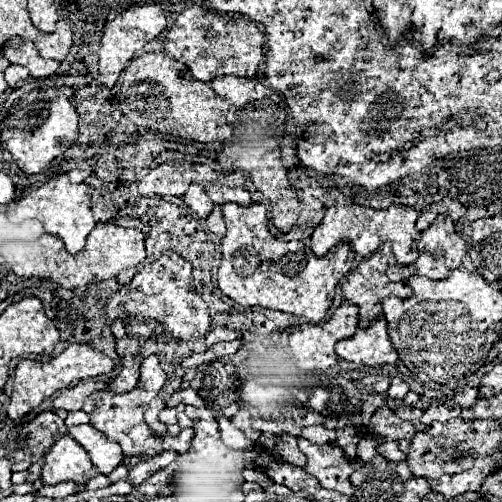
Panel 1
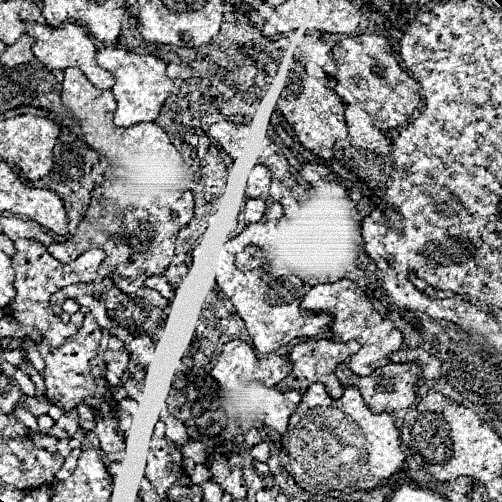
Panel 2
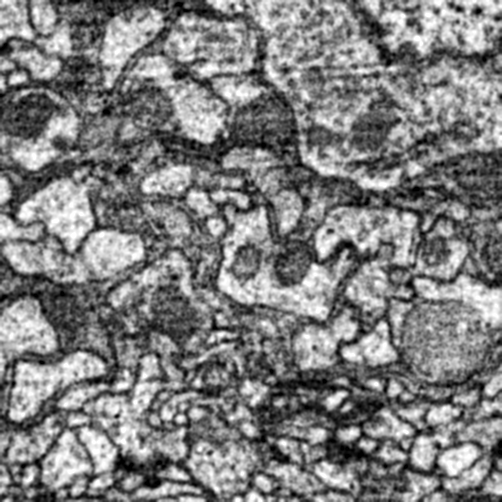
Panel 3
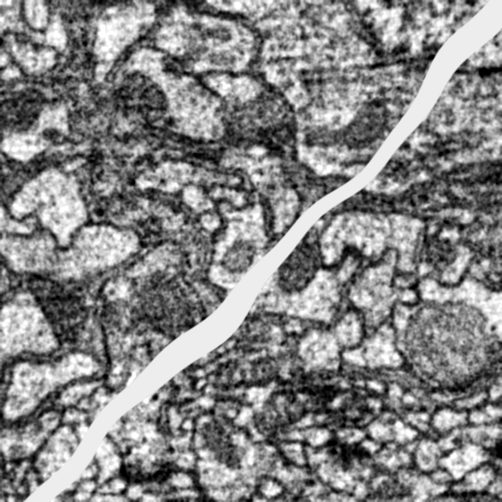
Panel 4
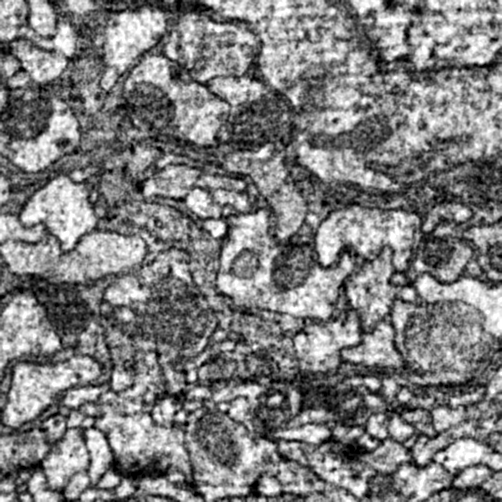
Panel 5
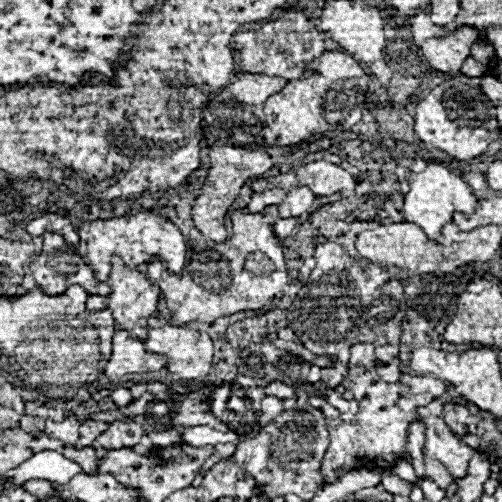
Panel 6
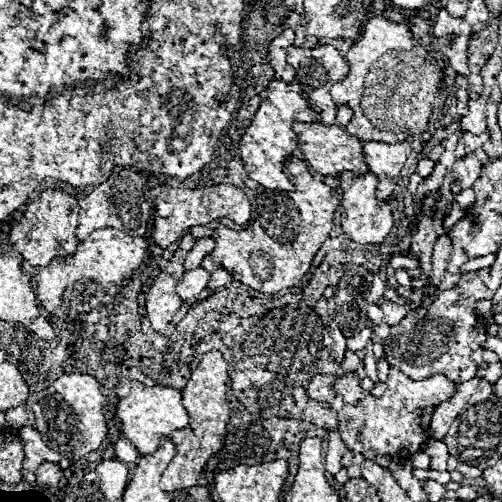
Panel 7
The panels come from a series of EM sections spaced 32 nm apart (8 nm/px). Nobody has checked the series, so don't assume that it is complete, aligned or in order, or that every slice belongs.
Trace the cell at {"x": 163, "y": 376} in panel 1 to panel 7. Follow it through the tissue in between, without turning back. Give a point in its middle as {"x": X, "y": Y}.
{"x": 397, "y": 424}

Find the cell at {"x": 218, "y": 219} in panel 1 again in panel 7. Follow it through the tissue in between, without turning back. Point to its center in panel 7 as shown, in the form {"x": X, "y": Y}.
{"x": 220, "y": 277}

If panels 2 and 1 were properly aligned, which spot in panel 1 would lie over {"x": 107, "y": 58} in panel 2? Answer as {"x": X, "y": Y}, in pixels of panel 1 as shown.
{"x": 21, "y": 212}

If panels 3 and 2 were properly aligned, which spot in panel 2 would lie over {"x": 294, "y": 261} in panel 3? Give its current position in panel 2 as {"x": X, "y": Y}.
{"x": 283, "y": 291}

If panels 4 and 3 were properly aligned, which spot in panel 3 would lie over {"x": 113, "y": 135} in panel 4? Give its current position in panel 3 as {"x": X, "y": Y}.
{"x": 121, "y": 142}

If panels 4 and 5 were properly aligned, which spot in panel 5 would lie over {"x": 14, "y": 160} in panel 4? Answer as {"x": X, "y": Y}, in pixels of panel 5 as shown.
{"x": 25, "y": 169}

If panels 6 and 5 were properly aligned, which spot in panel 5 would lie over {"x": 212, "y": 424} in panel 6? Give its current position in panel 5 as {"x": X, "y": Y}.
{"x": 299, "y": 421}

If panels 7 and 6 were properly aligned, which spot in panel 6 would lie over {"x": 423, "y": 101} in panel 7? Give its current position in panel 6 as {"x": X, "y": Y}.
{"x": 59, "y": 377}

